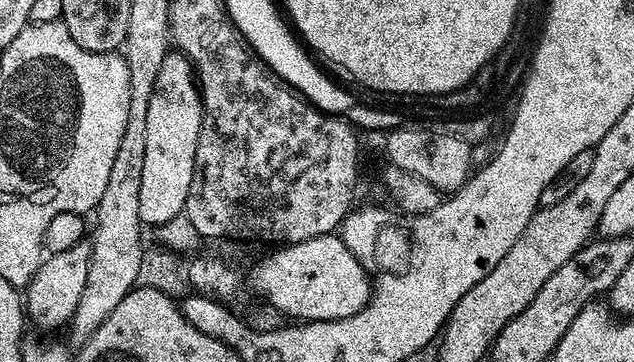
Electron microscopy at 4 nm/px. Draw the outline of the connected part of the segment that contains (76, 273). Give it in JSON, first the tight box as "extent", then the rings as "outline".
{"extent":[23,240,92,329],"outline":[[[88,240],[75,243],[75,247],[67,247],[67,251],[46,256],[23,293],[28,320],[32,324],[34,321],[41,329],[61,329],[64,325],[66,328],[73,320],[75,307],[79,307],[91,261],[92,247]]]}

